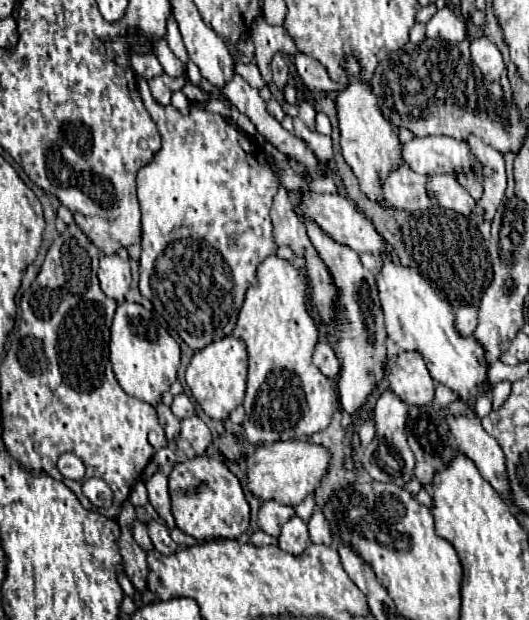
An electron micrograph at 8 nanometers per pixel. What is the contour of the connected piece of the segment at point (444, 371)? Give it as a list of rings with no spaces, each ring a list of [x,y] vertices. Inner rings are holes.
[[[388,261],[380,267],[376,275],[376,287],[388,339],[404,351],[418,349],[434,381],[452,389],[458,399],[474,405],[484,389],[490,387],[488,363],[482,359],[486,355],[486,349],[474,335],[460,335],[456,331],[454,307],[450,305],[450,301],[440,297],[418,269],[404,267],[398,261]]]

